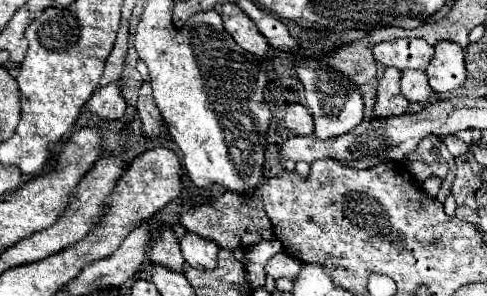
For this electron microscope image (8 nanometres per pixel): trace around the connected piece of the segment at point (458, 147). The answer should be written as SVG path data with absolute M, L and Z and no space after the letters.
M444 135L442 139L444 139L444 143L446 143L448 151L450 151L454 157L458 157L460 153L468 153L468 151L470 151L470 149L468 149L468 145L466 145L462 139L458 139L456 135Z

